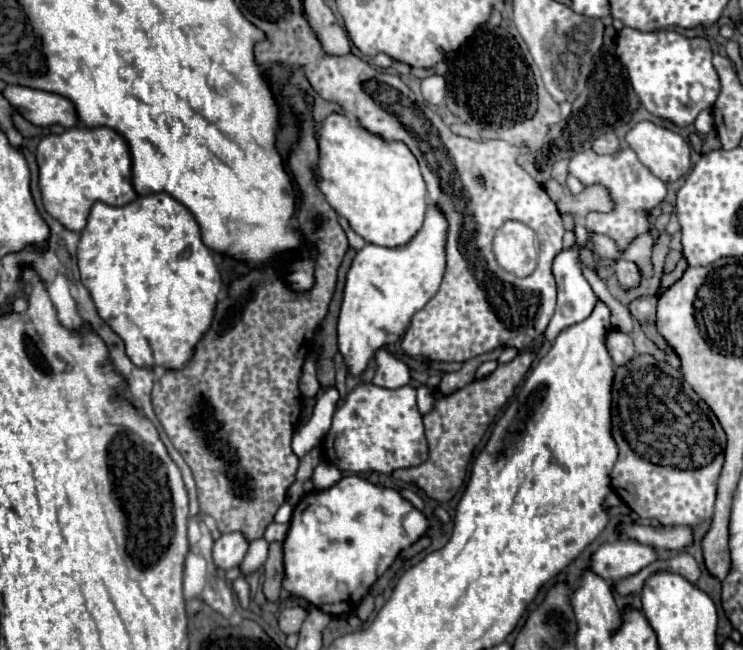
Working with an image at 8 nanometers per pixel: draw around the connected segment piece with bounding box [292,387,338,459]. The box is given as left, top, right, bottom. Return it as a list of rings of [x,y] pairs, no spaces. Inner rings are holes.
[[[334,387],[322,391],[318,395],[318,403],[314,407],[314,415],[312,419],[298,427],[294,431],[294,439],[292,439],[292,451],[302,459],[310,449],[314,449],[322,439],[324,435],[328,433],[330,425],[332,425],[332,415],[334,415],[334,409],[336,409],[336,403],[338,403],[338,391]]]

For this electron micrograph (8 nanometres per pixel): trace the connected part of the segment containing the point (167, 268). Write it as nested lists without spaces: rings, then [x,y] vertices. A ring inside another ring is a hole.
[[[166,193],[140,197],[124,207],[94,203],[78,245],[78,267],[98,315],[124,341],[126,355],[136,367],[182,369],[212,325],[222,279],[210,249],[202,243],[192,213]]]

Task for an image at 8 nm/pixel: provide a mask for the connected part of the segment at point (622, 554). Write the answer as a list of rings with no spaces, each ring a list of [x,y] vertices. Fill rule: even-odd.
[[[620,537],[614,543],[604,543],[596,553],[592,553],[588,569],[610,583],[638,573],[654,559],[656,553],[652,547]]]

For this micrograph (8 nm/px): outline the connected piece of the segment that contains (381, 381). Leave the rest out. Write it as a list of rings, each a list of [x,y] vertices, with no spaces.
[[[380,349],[376,353],[376,365],[378,371],[374,375],[374,383],[384,389],[398,389],[410,383],[410,369],[406,363],[396,359],[386,349]]]

